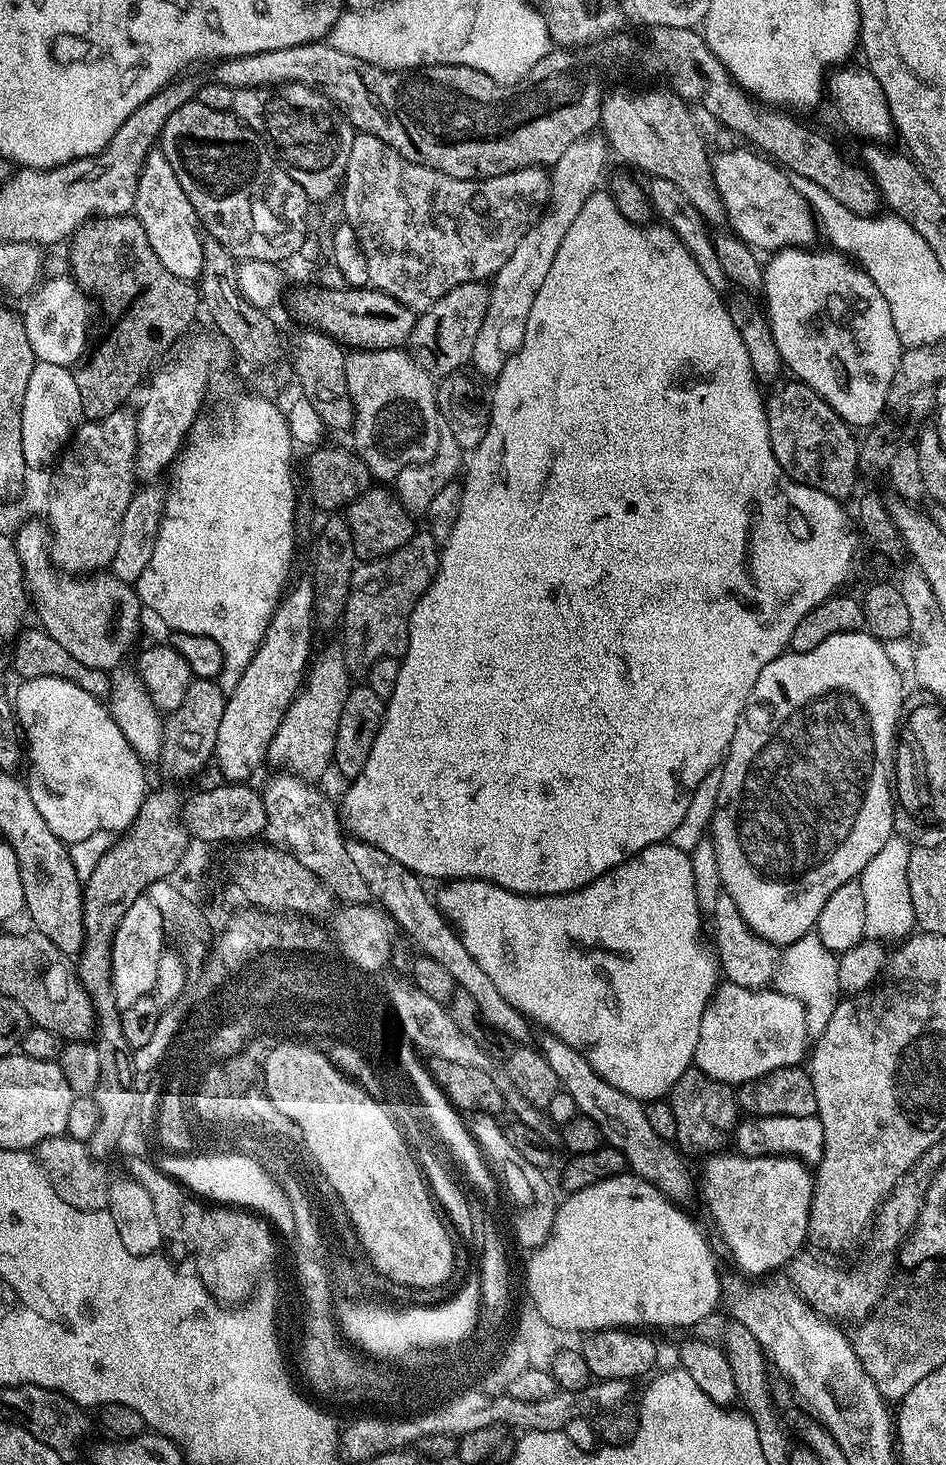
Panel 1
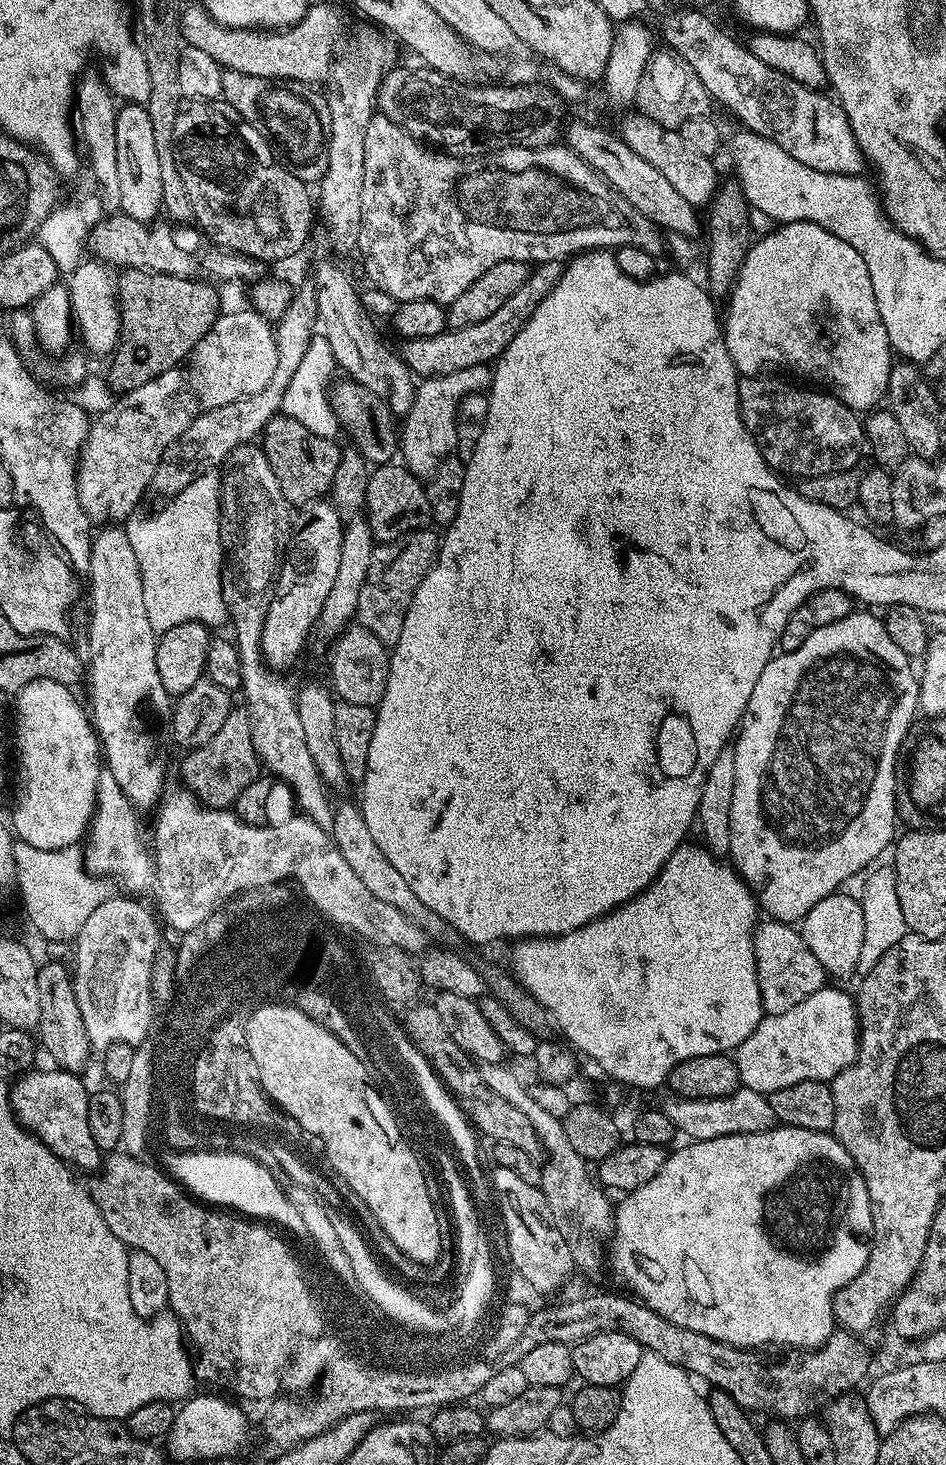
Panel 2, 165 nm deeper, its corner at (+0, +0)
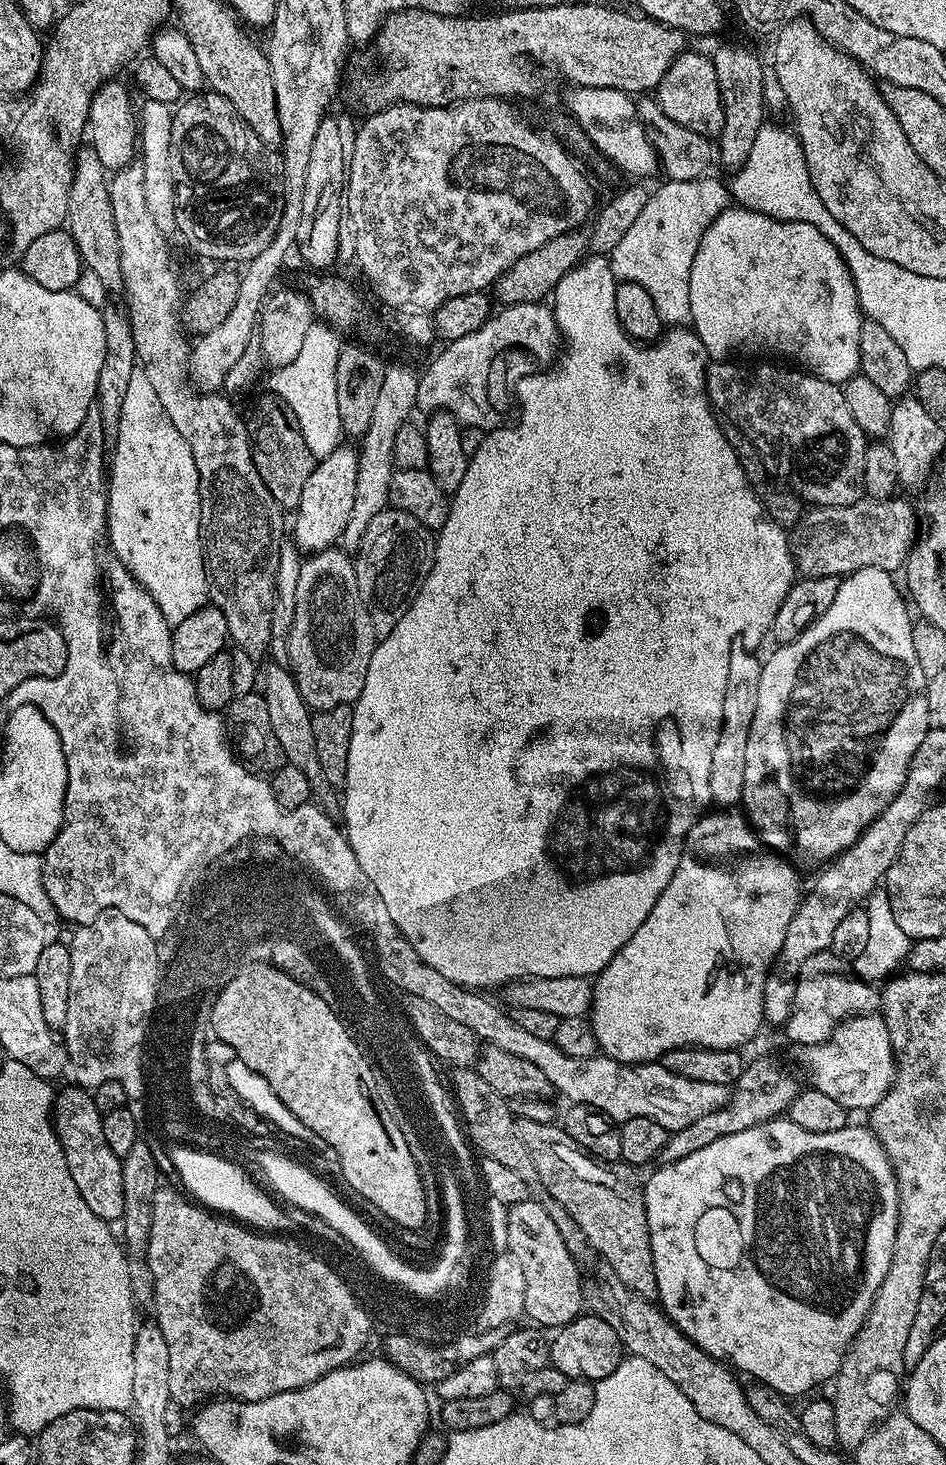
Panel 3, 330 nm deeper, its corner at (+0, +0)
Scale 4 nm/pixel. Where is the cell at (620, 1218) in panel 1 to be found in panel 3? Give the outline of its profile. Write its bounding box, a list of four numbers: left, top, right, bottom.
[642,1118,900,1398]

